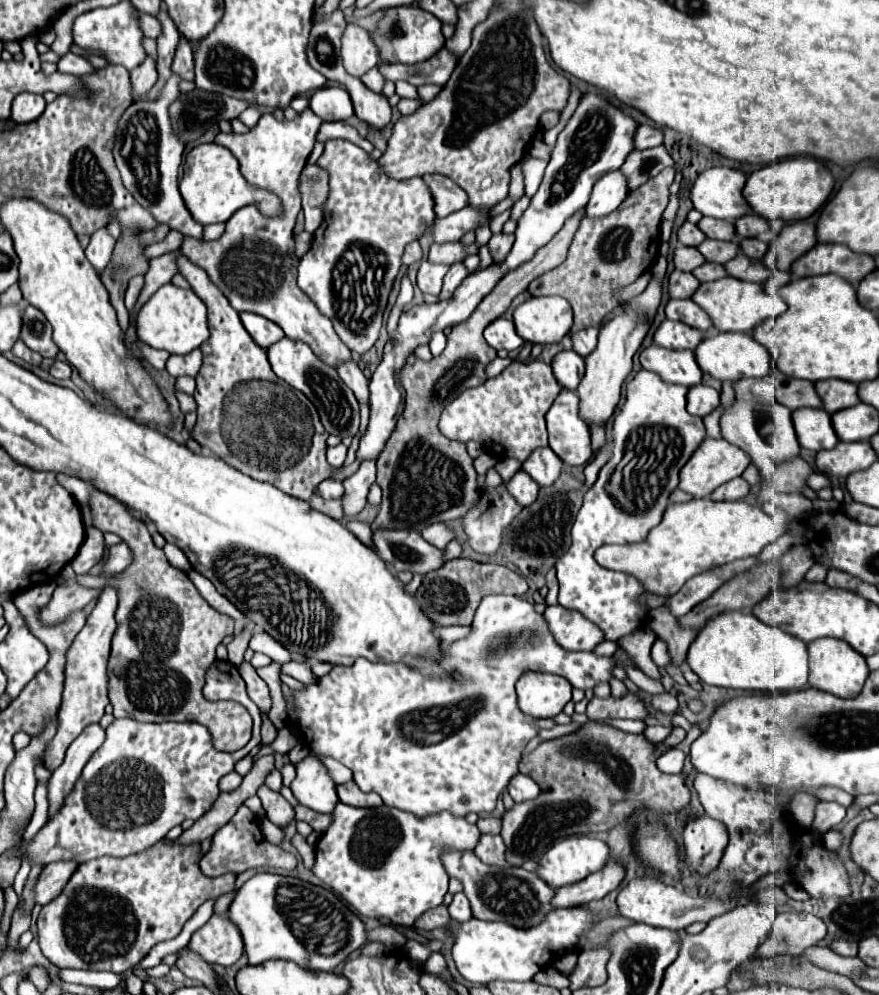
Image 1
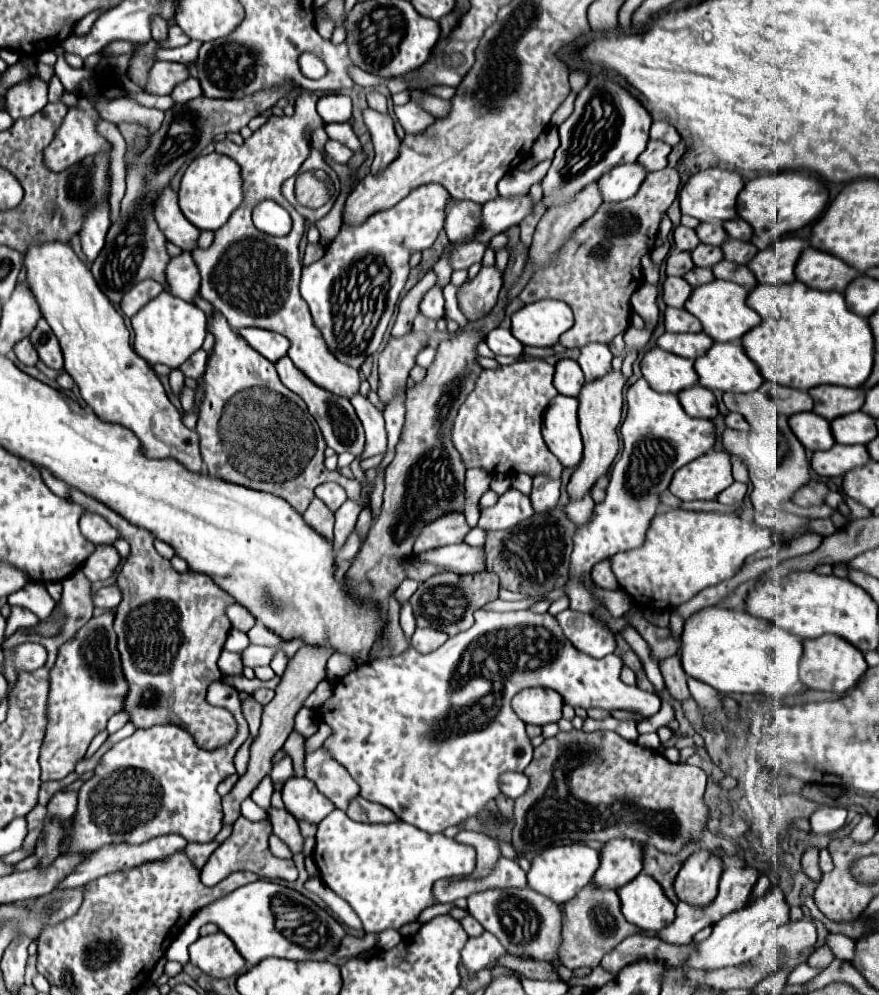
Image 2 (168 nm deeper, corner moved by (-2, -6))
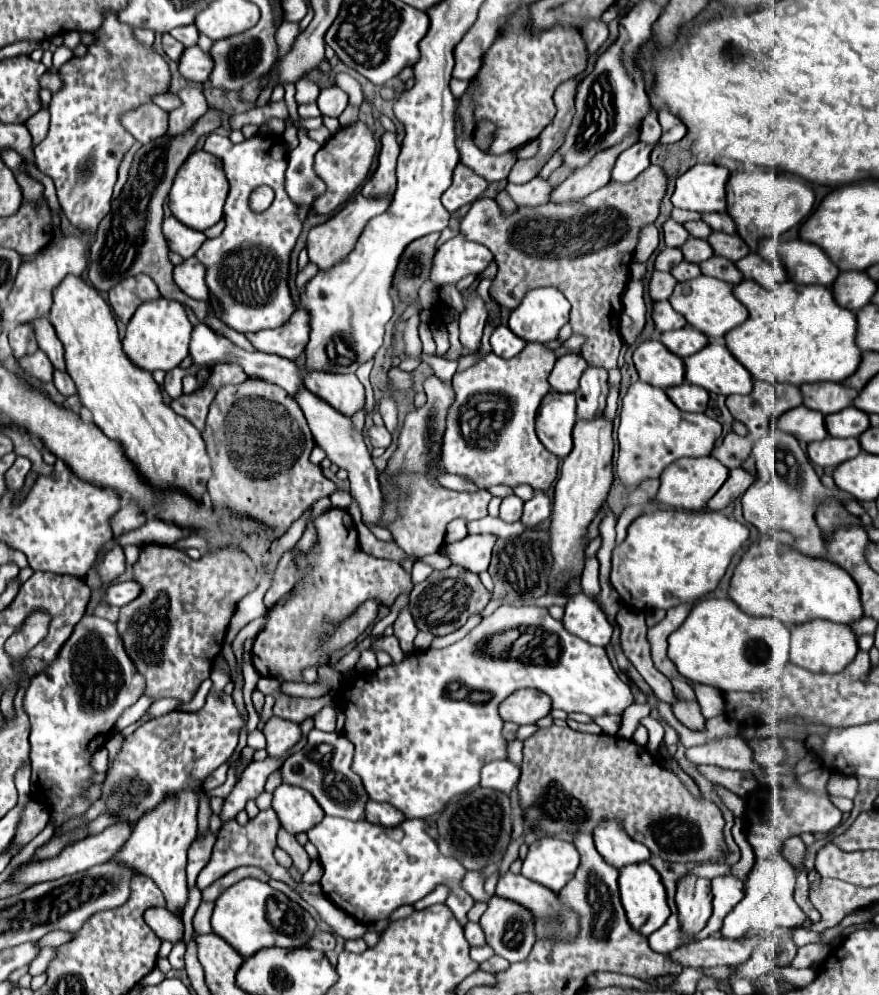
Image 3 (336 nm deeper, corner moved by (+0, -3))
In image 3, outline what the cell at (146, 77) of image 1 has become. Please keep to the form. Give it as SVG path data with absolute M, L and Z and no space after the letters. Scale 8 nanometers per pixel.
M199 47L185 49L177 63L177 71L181 73L181 77L185 77L187 81L195 81L195 83L207 81L209 69L213 69L213 61L209 61L209 53L201 51Z

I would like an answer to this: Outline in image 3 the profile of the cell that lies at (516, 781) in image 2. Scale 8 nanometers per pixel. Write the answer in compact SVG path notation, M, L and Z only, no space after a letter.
M491 761L481 771L481 787L497 789L501 793L511 793L517 785L521 769L511 761Z

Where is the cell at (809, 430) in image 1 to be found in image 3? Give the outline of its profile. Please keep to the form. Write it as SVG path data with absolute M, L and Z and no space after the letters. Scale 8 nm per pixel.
M805 405L783 413L779 419L779 429L805 443L823 441L827 437L825 417L813 409L807 409Z

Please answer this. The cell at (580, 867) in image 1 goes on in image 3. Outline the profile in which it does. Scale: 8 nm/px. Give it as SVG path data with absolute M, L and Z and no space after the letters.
M543 837L529 845L521 875L559 893L573 879L579 861L579 851L571 841Z

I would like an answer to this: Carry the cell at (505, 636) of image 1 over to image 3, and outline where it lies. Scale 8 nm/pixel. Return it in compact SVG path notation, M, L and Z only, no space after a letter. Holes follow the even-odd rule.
M503 605L451 647L421 651L421 663L417 653L409 653L401 663L379 667L369 675L359 675L359 679L355 677L345 683L343 699L339 699L345 711L345 737L355 745L353 771L361 777L369 799L391 803L407 819L427 819L443 813L451 801L477 789L481 767L497 759L507 759L507 739L503 737L499 705L513 691L523 687L535 687L547 693L553 701L553 709L563 709L567 713L579 711L589 717L621 715L635 699L631 687L615 673L603 647L589 645L567 633L563 623L553 619L545 607ZM505 629L519 629L521 637L513 641L505 657L491 657L487 653L487 641ZM451 681L459 681L469 689L463 701L455 701L447 695L447 685Z

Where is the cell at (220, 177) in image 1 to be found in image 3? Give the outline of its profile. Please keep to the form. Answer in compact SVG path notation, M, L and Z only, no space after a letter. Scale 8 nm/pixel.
M193 151L177 171L175 183L169 193L169 207L171 207L171 213L181 223L197 231L203 231L223 219L223 205L225 205L227 193L229 193L229 181L223 171L223 161L207 151Z

